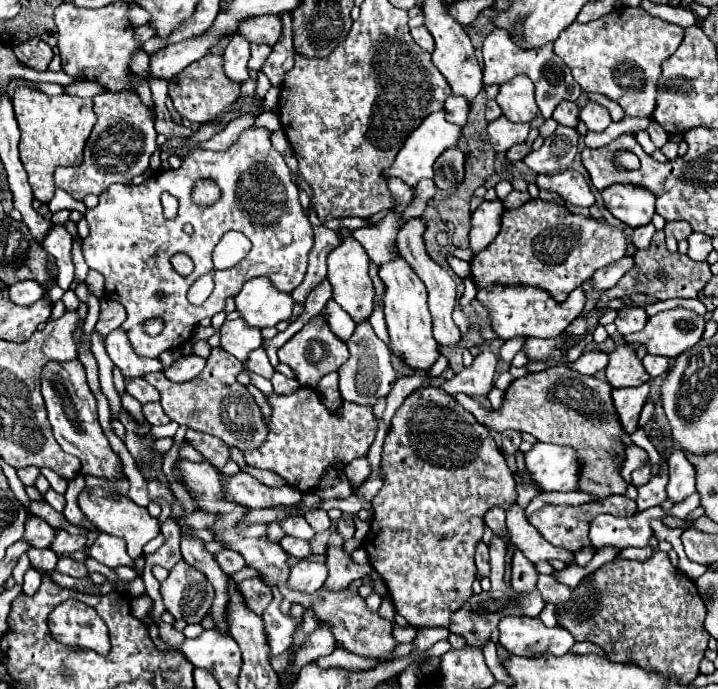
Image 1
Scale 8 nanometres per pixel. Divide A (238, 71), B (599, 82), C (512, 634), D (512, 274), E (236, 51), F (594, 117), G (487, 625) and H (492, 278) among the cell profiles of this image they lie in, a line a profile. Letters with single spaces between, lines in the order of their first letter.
A E
B
C
D H
F
G

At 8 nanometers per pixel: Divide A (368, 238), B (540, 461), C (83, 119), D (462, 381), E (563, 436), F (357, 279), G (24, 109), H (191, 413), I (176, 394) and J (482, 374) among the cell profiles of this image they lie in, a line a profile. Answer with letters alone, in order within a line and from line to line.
A
B
C G
D J
E
F
H I

